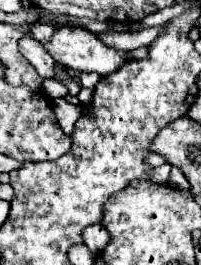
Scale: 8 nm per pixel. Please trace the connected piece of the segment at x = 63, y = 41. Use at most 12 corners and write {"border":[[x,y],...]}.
{"border":[[58,27],[42,45],[80,73],[108,75],[124,63],[92,31]]}

